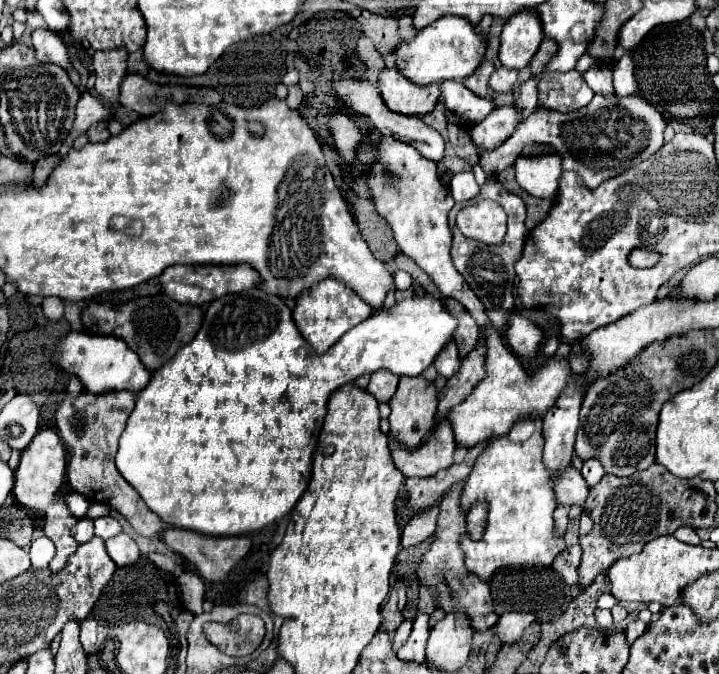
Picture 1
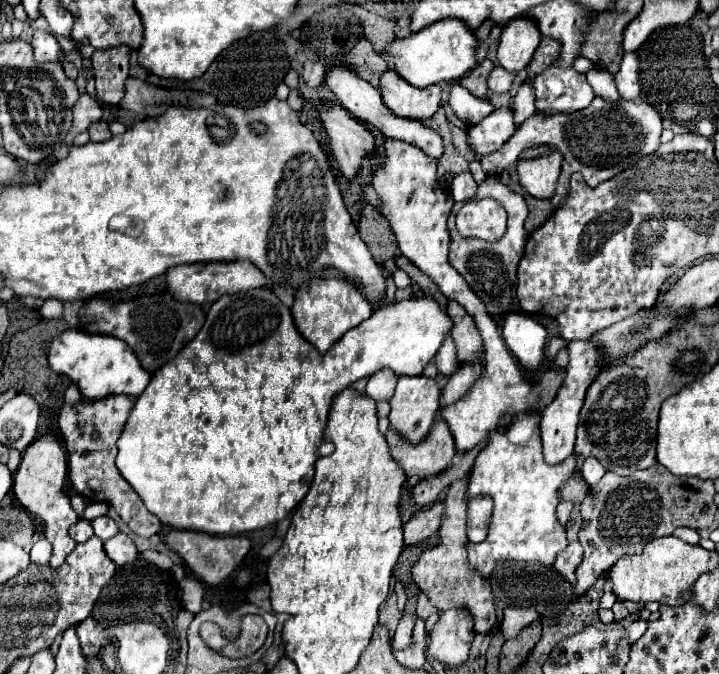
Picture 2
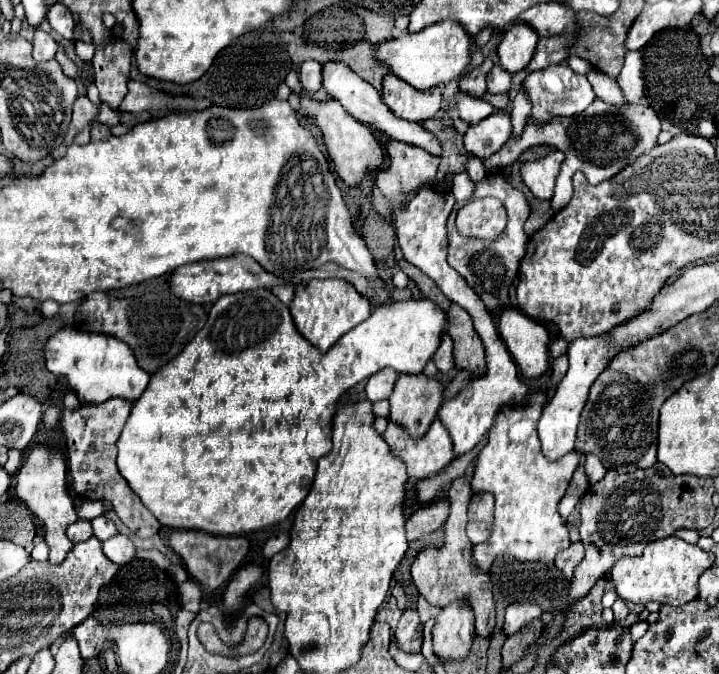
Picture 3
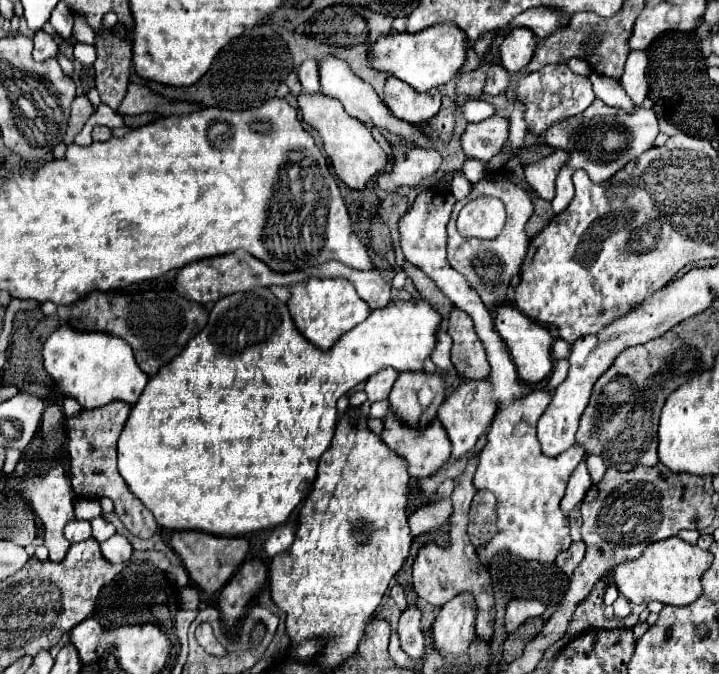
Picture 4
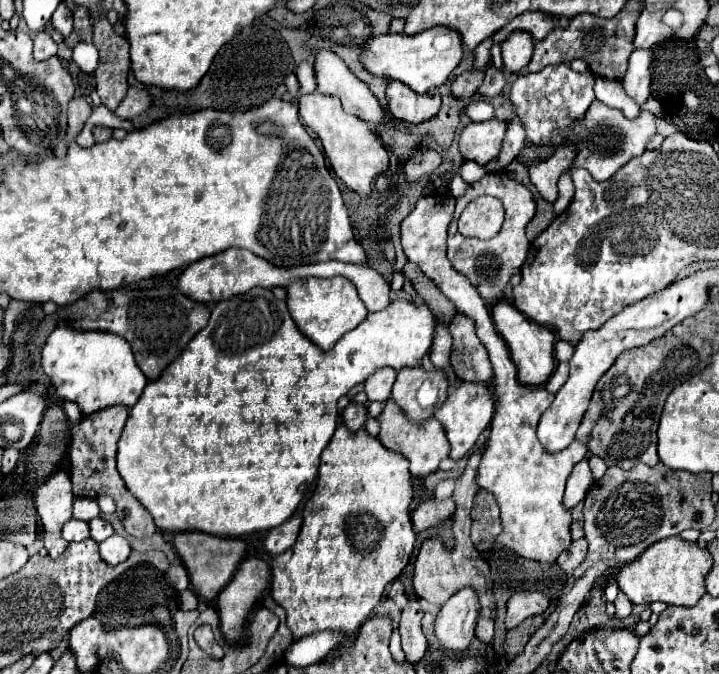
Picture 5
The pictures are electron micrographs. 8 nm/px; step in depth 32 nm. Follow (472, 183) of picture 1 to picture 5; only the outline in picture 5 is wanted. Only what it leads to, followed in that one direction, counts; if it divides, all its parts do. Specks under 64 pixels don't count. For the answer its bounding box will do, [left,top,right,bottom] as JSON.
[450,174,468,198]

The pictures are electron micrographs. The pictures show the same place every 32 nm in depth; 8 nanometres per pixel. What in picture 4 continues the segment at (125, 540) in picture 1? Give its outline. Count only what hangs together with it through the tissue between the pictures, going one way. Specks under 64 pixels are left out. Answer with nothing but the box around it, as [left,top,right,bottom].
[100,534,132,564]

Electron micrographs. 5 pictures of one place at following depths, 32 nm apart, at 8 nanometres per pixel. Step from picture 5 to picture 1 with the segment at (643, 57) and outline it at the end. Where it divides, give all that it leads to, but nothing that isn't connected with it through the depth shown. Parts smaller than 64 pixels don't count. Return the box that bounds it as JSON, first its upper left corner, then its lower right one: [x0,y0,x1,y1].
[614,54,636,96]

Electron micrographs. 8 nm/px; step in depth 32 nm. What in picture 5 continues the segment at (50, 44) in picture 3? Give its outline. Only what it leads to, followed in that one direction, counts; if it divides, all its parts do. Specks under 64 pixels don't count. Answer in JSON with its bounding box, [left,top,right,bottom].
[34,32,58,60]

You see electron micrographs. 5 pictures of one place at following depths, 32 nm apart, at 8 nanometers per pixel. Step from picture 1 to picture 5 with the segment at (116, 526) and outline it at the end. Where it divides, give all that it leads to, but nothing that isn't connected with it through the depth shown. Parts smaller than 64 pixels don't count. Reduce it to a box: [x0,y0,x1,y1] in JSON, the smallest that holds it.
[90,518,114,542]

